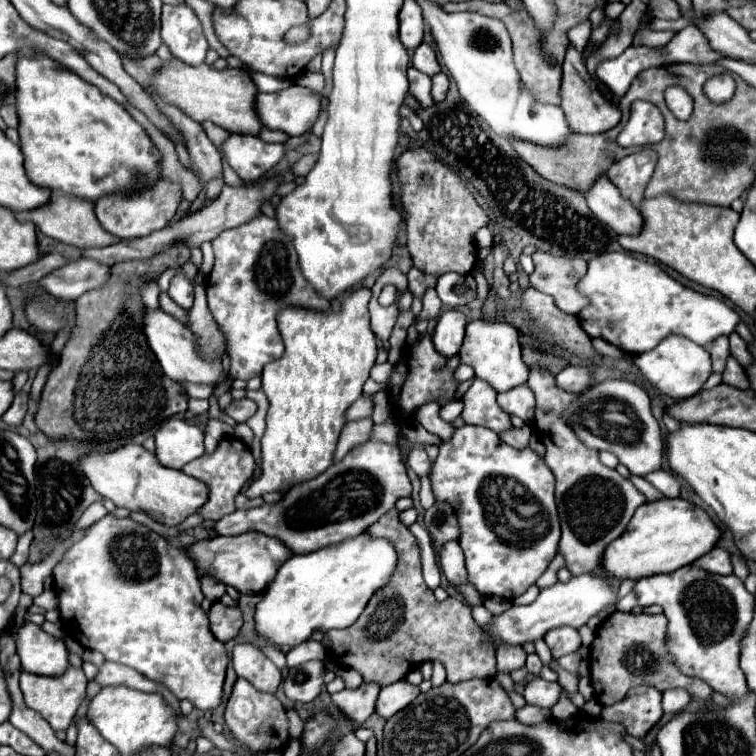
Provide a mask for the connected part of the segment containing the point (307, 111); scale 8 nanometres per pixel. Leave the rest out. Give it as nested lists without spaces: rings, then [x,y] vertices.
[[[291,86],[275,94],[259,92],[255,96],[255,112],[269,130],[281,130],[287,136],[299,136],[311,130],[319,114],[321,94],[301,86]]]

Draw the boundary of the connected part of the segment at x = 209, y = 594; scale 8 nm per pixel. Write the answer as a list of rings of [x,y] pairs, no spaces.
[[[205,575],[200,581],[201,590],[205,598],[211,602],[218,601],[223,596],[223,594],[226,593],[226,586],[220,582],[217,582],[216,580],[213,580],[213,578],[210,576]]]

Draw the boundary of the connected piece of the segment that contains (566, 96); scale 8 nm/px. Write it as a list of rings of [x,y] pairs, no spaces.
[[[569,46],[563,62],[563,78],[559,94],[561,94],[561,110],[567,118],[571,132],[575,134],[601,134],[617,126],[621,120],[621,112],[617,112],[617,106],[611,100],[601,96],[597,80],[587,72],[586,65],[582,61],[582,52],[577,52],[573,46]]]

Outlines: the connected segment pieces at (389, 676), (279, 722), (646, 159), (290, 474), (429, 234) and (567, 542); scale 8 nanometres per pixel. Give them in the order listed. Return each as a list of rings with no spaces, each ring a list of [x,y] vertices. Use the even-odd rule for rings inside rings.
[[[393,508],[385,516],[381,516],[375,524],[367,528],[367,534],[373,538],[385,538],[389,540],[399,556],[395,574],[389,578],[389,582],[379,588],[373,598],[369,600],[363,614],[357,618],[357,622],[343,630],[331,630],[331,652],[339,658],[343,666],[349,666],[357,670],[365,682],[377,682],[381,686],[393,684],[401,680],[409,670],[417,668],[421,662],[441,662],[447,670],[447,680],[457,684],[473,678],[493,678],[495,676],[495,650],[491,650],[491,644],[485,642],[481,626],[473,620],[471,608],[463,604],[457,598],[447,598],[445,602],[439,602],[433,592],[427,588],[421,576],[421,558],[419,558],[419,546],[411,530],[399,522],[399,512]]]
[[[239,678],[233,686],[233,694],[225,708],[225,724],[233,738],[247,746],[253,754],[267,750],[281,750],[289,742],[289,720],[281,702],[273,694],[257,692],[247,680]]]
[[[645,148],[641,152],[635,152],[617,164],[609,168],[607,176],[609,180],[619,188],[621,196],[629,200],[635,208],[639,208],[643,200],[645,186],[653,174],[653,168],[657,164],[657,152],[651,148]]]
[[[357,288],[341,302],[339,312],[293,304],[279,310],[277,322],[285,352],[279,360],[265,364],[261,374],[261,388],[271,406],[261,438],[263,474],[251,484],[247,496],[289,490],[293,484],[309,480],[331,466],[337,438],[345,424],[343,412],[361,396],[377,358],[375,336],[369,328],[369,300],[371,290]]]
[[[425,148],[417,152],[406,150],[395,160],[399,202],[405,218],[406,246],[411,252],[413,264],[433,276],[445,272],[467,274],[477,264],[477,248],[473,234],[489,222],[489,216],[477,206],[467,186],[445,164],[435,160]],[[421,176],[431,176],[431,184],[423,184]]]
[[[541,366],[531,368],[527,386],[537,398],[535,428],[547,448],[545,462],[557,478],[555,502],[559,508],[563,530],[559,550],[565,556],[567,568],[573,576],[587,574],[593,570],[593,566],[599,564],[605,546],[619,534],[623,534],[633,512],[637,510],[637,506],[645,504],[647,498],[617,470],[601,464],[599,452],[595,448],[587,448],[573,432],[573,428],[569,428],[569,424],[563,420],[563,412],[577,400],[577,394],[559,388],[555,384],[555,376]]]

